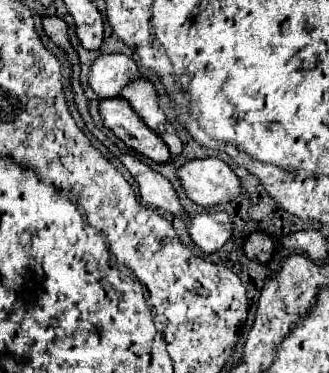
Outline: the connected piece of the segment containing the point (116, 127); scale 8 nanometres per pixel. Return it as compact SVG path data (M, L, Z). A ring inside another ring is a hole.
M100 99L100 117L104 127L108 127L116 137L120 137L134 151L150 157L156 163L166 163L170 159L170 151L160 135L144 125L142 119L134 113L124 99Z

